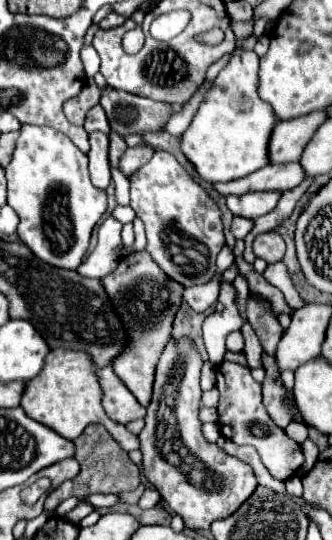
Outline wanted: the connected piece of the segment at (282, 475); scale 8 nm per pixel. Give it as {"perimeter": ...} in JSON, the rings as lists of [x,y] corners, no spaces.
{"perimeter":[[[223,361],[215,367],[215,373],[217,373],[217,389],[219,389],[217,425],[219,425],[221,435],[231,439],[237,445],[253,445],[259,451],[263,465],[269,469],[269,473],[275,479],[285,481],[287,477],[295,475],[303,463],[301,445],[295,443],[283,429],[279,429],[269,419],[269,415],[261,403],[261,385],[251,377],[251,369],[231,363],[231,361]]]}

